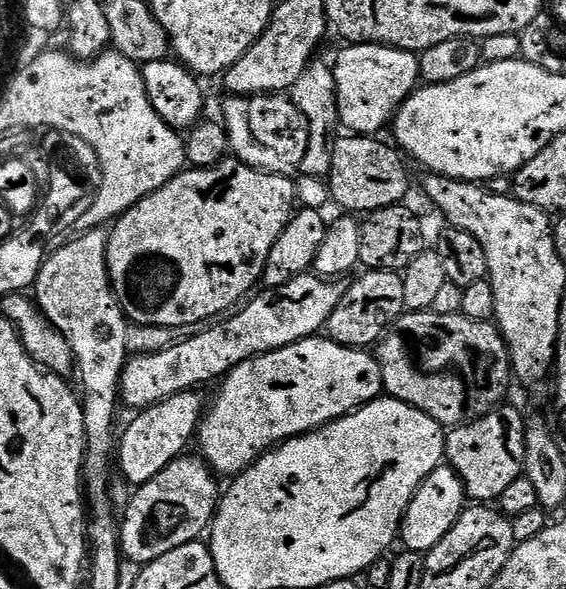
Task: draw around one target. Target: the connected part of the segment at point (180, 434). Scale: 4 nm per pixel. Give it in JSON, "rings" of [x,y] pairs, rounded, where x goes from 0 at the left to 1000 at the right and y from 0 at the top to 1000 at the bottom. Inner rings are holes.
{"rings":[[[325,662],[320,669],[300,672],[284,683],[274,683],[270,689],[261,689],[256,696],[246,698],[239,705],[240,711],[228,720],[208,744],[208,798],[219,803],[219,812],[226,818],[233,818],[235,827],[258,822],[265,815],[272,815],[272,808],[279,808],[279,801],[286,801],[286,795],[293,795],[293,788],[300,788],[309,778],[320,776],[327,769],[325,764],[332,757],[332,749],[341,749],[343,739],[350,730],[350,718],[364,694],[364,676],[353,671],[346,662]]]}

